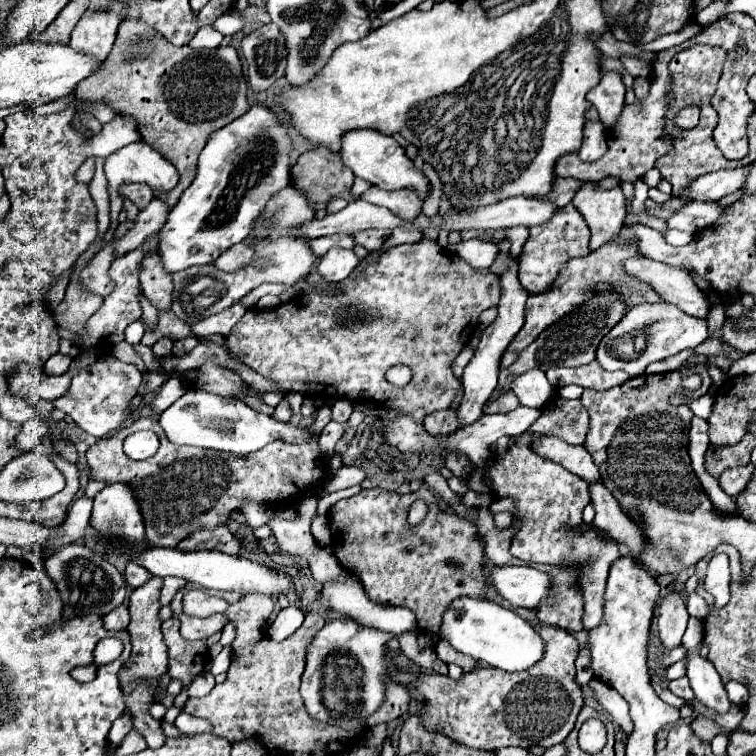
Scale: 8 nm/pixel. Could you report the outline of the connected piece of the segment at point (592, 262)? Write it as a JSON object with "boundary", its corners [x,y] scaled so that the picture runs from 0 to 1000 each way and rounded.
{"boundary":[[[811,320],[811,323],[800,323],[792,331],[782,333],[779,339],[771,341],[761,341],[755,347],[750,347],[750,352],[745,352],[737,373],[731,376],[731,381],[721,389],[705,389],[697,397],[697,413],[694,413],[694,431],[689,434],[689,439],[681,444],[681,450],[673,455],[671,466],[665,468],[663,484],[671,487],[676,484],[687,468],[729,429],[737,426],[737,421],[742,421],[745,415],[753,415],[755,410],[771,405],[771,399],[776,399],[776,394],[784,394],[787,386],[782,384],[784,376],[792,373],[824,373],[824,378],[819,378],[819,384],[824,384],[824,389],[829,389],[829,410],[835,410],[835,405],[843,405],[845,399],[877,399],[877,394],[872,394],[872,389],[866,389],[861,384],[861,378],[856,378],[853,373],[840,373],[840,368],[829,365],[829,360],[824,357],[824,347],[829,341],[840,341],[840,339],[851,339],[848,331],[843,331],[840,320]]]}

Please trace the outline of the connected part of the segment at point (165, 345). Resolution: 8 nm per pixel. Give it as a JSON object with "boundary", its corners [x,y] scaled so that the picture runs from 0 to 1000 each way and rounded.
{"boundary":[[[218,444],[217,447],[209,450],[200,460],[205,471],[213,474],[226,466],[226,458],[229,458],[229,447]]]}

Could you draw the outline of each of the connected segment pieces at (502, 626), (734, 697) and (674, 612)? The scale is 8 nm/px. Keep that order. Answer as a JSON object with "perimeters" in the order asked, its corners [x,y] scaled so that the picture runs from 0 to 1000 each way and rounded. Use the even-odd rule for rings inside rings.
{"perimeters":[[[[604,791],[586,815],[583,839],[589,847],[597,849],[597,854],[602,854],[602,860],[668,889],[697,886],[708,881],[708,876],[713,876],[721,865],[721,849],[708,828],[687,812],[649,794]]],[[[962,902],[959,913],[970,931],[985,931],[988,929],[988,910],[978,902]]],[[[885,786],[872,802],[872,844],[882,860],[901,854],[901,844],[909,831],[909,804],[901,786]]]]}

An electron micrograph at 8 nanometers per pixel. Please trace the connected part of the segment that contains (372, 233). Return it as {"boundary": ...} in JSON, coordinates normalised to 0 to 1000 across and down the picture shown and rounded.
{"boundary":[[[480,304],[480,307],[467,310],[467,315],[472,325],[480,325],[483,331],[491,333],[491,331],[501,331],[515,310],[517,304]]]}

